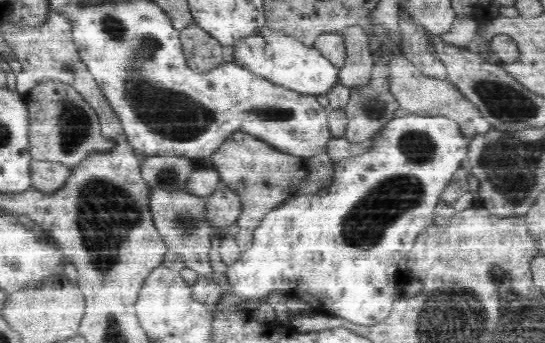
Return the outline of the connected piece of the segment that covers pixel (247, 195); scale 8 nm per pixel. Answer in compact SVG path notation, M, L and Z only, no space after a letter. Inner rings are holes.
M243 132L232 133L211 156L212 166L220 171L222 182L242 196L244 210L237 224L250 230L254 230L268 212L296 194L295 189L306 173L305 159L279 151Z

